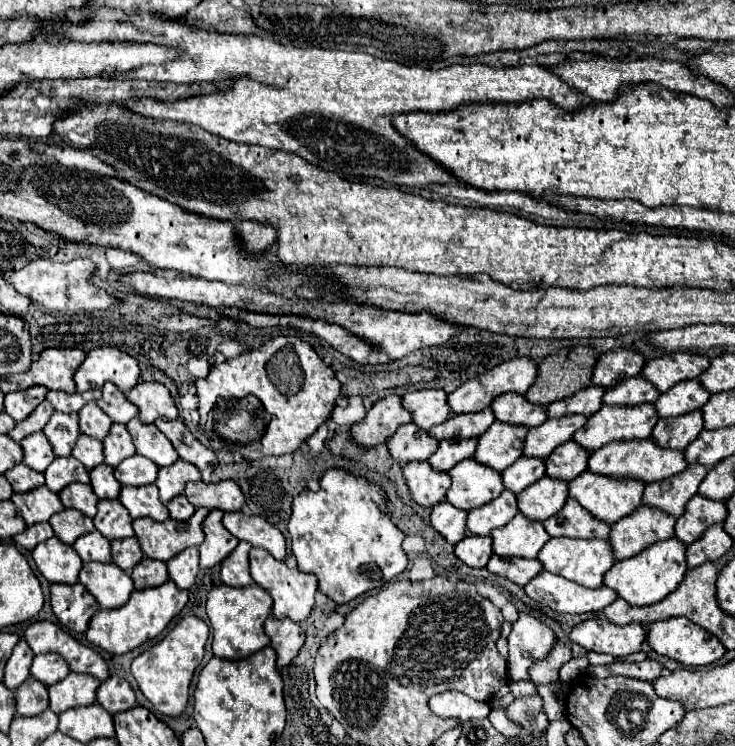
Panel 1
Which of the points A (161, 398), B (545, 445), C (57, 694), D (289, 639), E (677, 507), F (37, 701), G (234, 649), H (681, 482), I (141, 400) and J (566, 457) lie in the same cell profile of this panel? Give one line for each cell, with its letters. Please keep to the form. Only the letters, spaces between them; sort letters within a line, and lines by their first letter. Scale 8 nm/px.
A I
B
C
D
E H
F
G
J

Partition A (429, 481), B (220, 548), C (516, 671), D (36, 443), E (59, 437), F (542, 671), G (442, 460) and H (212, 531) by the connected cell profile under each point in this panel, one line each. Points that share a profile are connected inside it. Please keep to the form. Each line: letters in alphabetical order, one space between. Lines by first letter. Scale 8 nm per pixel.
A
B H
C
D
E
F
G

